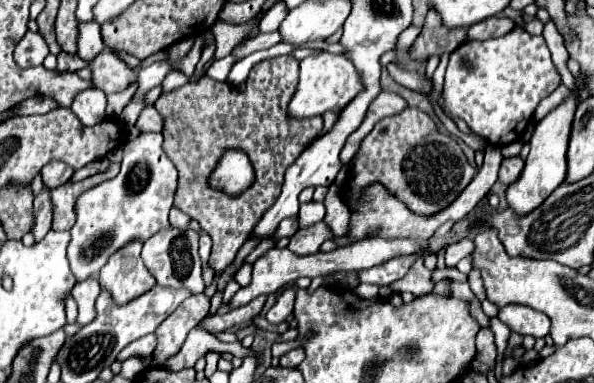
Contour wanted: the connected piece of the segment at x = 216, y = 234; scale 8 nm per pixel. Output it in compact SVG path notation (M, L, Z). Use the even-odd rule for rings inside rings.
M283 55L257 63L247 77L245 91L205 75L197 83L187 83L155 101L155 109L165 119L163 151L179 171L175 207L191 215L211 237L211 265L215 271L223 271L233 263L239 247L263 217L263 211L279 197L285 171L323 131L323 117L291 119L287 115L287 99L295 91L297 75L299 61L293 55ZM223 147L243 149L255 169L255 183L239 199L227 199L227 195L219 195L207 187L207 175L215 167Z

